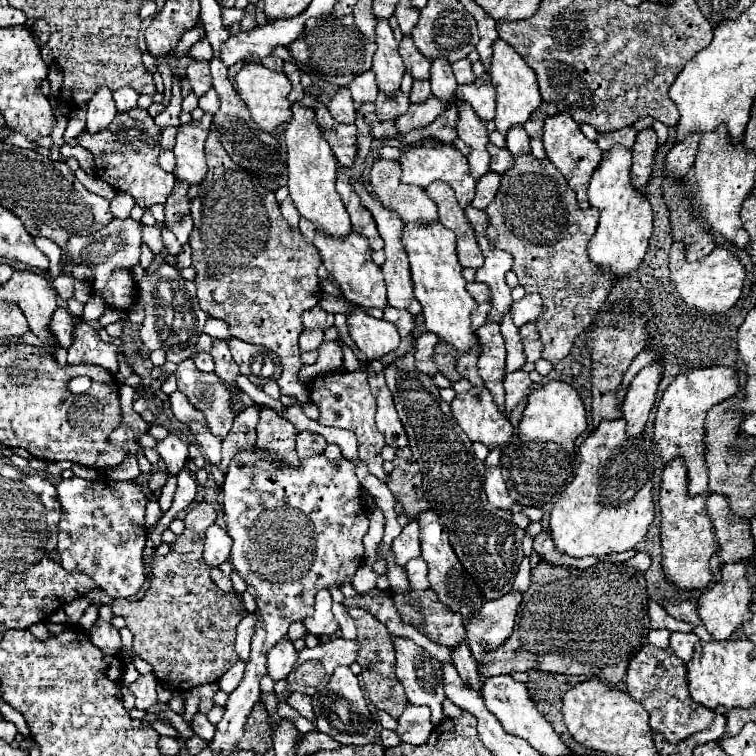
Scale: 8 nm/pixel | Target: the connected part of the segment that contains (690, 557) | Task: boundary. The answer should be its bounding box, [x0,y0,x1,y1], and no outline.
[660,459,716,591]

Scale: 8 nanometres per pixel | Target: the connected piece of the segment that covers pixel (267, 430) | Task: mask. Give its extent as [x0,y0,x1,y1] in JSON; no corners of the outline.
[256,407,300,465]

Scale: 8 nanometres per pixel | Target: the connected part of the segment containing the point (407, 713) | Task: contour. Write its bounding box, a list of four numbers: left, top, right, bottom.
[396,705,432,745]

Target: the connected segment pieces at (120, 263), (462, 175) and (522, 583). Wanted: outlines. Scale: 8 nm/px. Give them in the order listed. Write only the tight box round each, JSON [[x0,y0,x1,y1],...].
[[62,217,142,321],[400,145,476,207],[512,557,530,593]]

